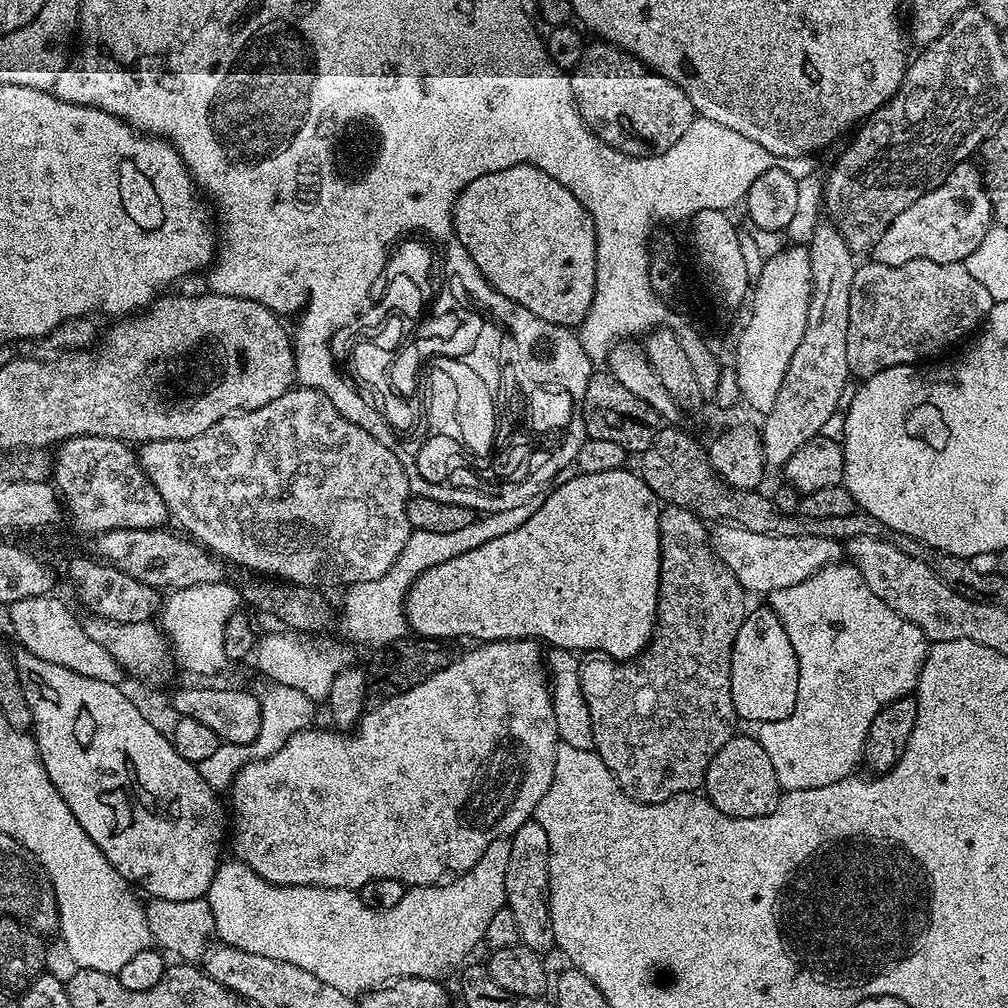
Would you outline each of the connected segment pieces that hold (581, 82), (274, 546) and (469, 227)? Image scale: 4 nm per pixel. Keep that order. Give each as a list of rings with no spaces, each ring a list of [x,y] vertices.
[[[589,43],[585,47],[582,62],[578,62],[578,66],[570,72],[574,102],[578,106],[585,126],[602,143],[627,156],[657,156],[670,150],[670,146],[674,146],[674,142],[678,142],[678,138],[686,134],[690,122],[698,115],[690,98],[686,98],[684,91],[674,82],[645,66],[638,57],[631,56],[629,52],[617,48],[615,44],[595,43]]]
[[[293,387],[291,392],[282,394],[282,398],[274,398],[274,402],[266,402],[266,406],[258,410],[236,412],[233,416],[214,422],[214,426],[210,426],[206,434],[198,434],[194,438],[159,440],[139,445],[138,455],[140,465],[150,478],[154,490],[162,494],[162,502],[166,502],[169,517],[173,521],[177,520],[185,528],[181,529],[209,552],[216,553],[229,565],[241,564],[242,567],[249,568],[252,574],[263,574],[268,578],[279,578],[284,582],[321,590],[340,587],[343,589],[358,582],[374,582],[382,578],[386,570],[390,570],[390,566],[394,566],[394,558],[402,554],[406,538],[410,538],[410,534],[414,531],[406,518],[406,502],[410,495],[408,475],[406,470],[402,470],[402,462],[398,462],[394,450],[382,446],[382,442],[378,442],[374,434],[362,430],[362,426],[350,422],[350,418],[338,414],[334,402],[330,402],[326,394],[313,388]]]
[[[519,164],[510,166],[506,170],[494,170],[490,174],[482,174],[482,178],[474,178],[466,190],[460,192],[460,197],[456,199],[456,204],[452,208],[452,224],[456,228],[456,237],[466,246],[470,258],[474,258],[475,271],[480,272],[488,283],[489,287],[496,291],[497,296],[505,296],[514,301],[518,306],[530,310],[530,314],[536,320],[545,320],[551,324],[557,324],[563,328],[575,329],[576,324],[580,324],[589,319],[592,310],[592,299],[594,298],[594,286],[598,279],[596,271],[596,227],[592,221],[591,214],[562,186],[562,182],[554,182],[546,170],[538,170],[529,164]]]

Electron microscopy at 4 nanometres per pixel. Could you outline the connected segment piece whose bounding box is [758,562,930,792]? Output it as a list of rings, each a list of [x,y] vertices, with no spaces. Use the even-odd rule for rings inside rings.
[[[851,562],[831,564],[806,578],[806,582],[798,582],[798,586],[786,586],[771,593],[770,607],[778,614],[798,658],[798,694],[789,716],[759,725],[760,745],[770,757],[784,792],[830,786],[857,771],[856,763],[859,765],[864,755],[866,734],[870,734],[870,722],[878,718],[881,708],[915,693],[930,641],[914,622],[902,618],[902,614],[882,602]]]

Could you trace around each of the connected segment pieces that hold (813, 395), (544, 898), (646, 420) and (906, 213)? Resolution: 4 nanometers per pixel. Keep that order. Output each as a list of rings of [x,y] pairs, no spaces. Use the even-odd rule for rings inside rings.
[[[835,223],[816,225],[814,238],[807,245],[810,254],[812,297],[806,316],[806,330],[790,366],[786,378],[782,378],[782,390],[774,398],[774,406],[763,417],[762,439],[765,465],[782,466],[806,442],[821,435],[832,420],[836,407],[845,399],[844,387],[850,381],[846,362],[846,330],[850,326],[850,285],[858,267],[857,253],[852,251]]]
[[[535,818],[528,820],[522,826],[518,826],[516,833],[510,837],[510,858],[506,866],[506,906],[514,914],[518,922],[518,934],[520,943],[526,945],[530,950],[541,954],[553,951],[556,939],[554,930],[551,928],[552,919],[548,909],[548,887],[550,886],[550,838],[546,838],[546,830]]]
[[[607,370],[593,371],[592,377],[588,380],[586,394],[582,402],[582,414],[584,420],[584,431],[587,439],[607,438],[609,442],[618,442],[629,454],[645,452],[654,442],[654,438],[660,433],[662,421],[658,413],[642,398],[637,398],[614,378]]]
[[[972,162],[956,164],[942,186],[922,194],[914,206],[902,210],[886,226],[886,234],[878,238],[870,256],[875,263],[886,266],[902,266],[915,260],[959,264],[978,250],[992,227],[992,203],[984,188],[981,169],[977,165],[975,168]]]

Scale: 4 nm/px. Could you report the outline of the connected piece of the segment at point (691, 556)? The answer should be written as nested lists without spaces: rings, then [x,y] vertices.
[[[661,507],[660,589],[658,590],[658,606],[656,607],[656,629],[652,631],[652,639],[648,641],[648,647],[632,660],[619,661],[603,654],[592,654],[580,661],[582,698],[590,710],[590,722],[594,730],[592,747],[602,758],[602,762],[606,762],[606,766],[614,774],[614,778],[620,784],[620,789],[626,794],[630,794],[630,798],[643,804],[657,804],[658,802],[666,802],[666,798],[677,796],[683,792],[696,792],[703,785],[708,763],[714,758],[714,754],[718,754],[718,750],[722,750],[722,746],[726,746],[728,739],[737,731],[738,717],[730,694],[730,666],[732,665],[734,638],[738,638],[738,630],[746,615],[744,599],[746,599],[744,587],[738,582],[738,578],[734,578],[734,574],[730,574],[726,562],[722,562],[722,558],[718,558],[718,554],[712,551],[710,532],[705,521],[685,508]]]

